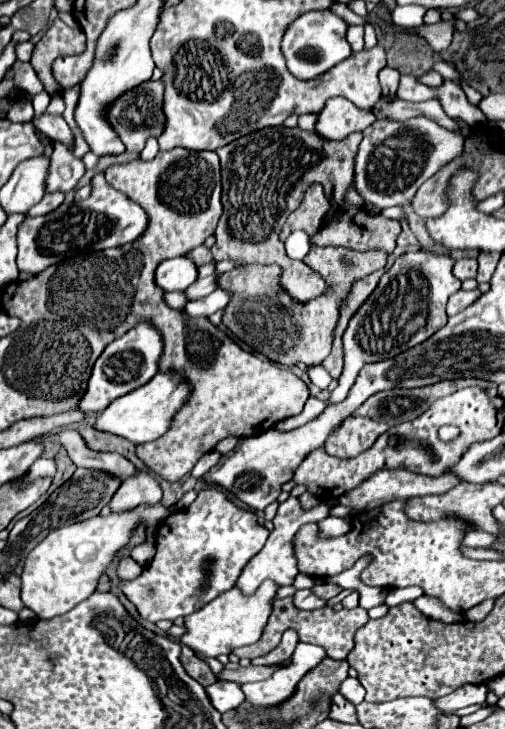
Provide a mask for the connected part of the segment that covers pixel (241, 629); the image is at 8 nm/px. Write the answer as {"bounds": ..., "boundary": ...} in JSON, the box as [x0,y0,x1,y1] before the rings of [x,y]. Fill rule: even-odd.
{"bounds":[180,581,276,657],"boundary":[[[264,581],[254,595],[242,595],[236,587],[218,595],[212,603],[204,605],[200,611],[184,617],[186,633],[180,637],[180,643],[190,647],[198,657],[218,657],[230,655],[234,649],[252,645],[262,637],[264,625],[272,611],[272,597],[276,593],[276,585]]]}

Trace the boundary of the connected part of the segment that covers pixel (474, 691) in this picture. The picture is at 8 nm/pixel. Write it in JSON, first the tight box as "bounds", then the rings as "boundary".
{"bounds":[436,685,486,711],"boundary":[[[462,685],[460,689],[452,691],[450,695],[446,697],[440,697],[436,699],[436,707],[442,709],[442,711],[458,711],[462,707],[468,707],[472,703],[484,703],[486,701],[486,685]]]}

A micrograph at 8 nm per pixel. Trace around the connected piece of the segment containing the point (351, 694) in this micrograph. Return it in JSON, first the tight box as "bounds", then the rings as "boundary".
{"bounds":[340,677,364,705],"boundary":[[[356,677],[344,679],[342,685],[340,685],[340,693],[342,693],[346,699],[350,699],[352,703],[356,703],[356,705],[364,701],[364,687],[360,685],[360,681],[358,681]]]}

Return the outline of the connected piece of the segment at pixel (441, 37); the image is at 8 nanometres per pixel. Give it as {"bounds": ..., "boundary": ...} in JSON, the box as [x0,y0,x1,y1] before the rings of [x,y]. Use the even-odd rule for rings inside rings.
{"bounds":[404,17,456,51],"boundary":[[[452,17],[450,21],[440,21],[434,25],[420,25],[420,27],[412,27],[412,29],[404,29],[406,33],[416,33],[420,37],[424,37],[434,51],[444,51],[448,49],[450,41],[452,41],[452,33],[454,33],[454,25],[456,25],[456,17]]]}

